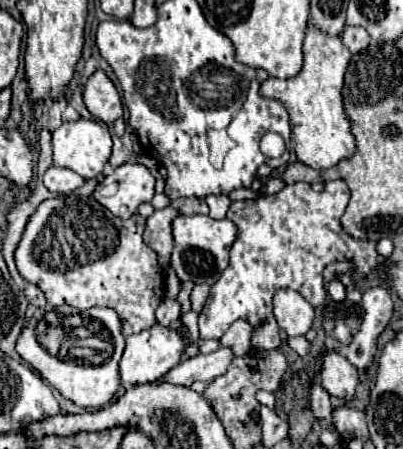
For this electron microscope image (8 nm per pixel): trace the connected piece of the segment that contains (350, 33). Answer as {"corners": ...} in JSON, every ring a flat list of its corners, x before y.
{"corners":[[345,27,345,31,343,31,343,35,341,35,341,39,343,39,343,45,351,51,351,53,359,53,359,51,363,51,363,49,367,49,367,45,369,45,369,33,363,29,363,27]]}

